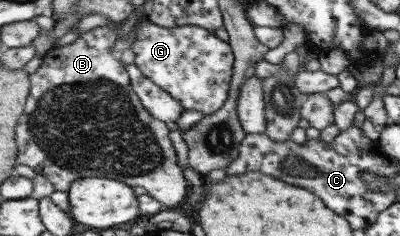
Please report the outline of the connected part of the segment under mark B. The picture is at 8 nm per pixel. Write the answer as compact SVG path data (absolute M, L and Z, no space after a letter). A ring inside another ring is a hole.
M104 25L80 34L69 44L51 46L45 53L40 67L30 75L31 96L16 131L18 163L45 176L57 191L68 193L72 183L80 178L112 178L128 182L128 186L142 186L163 207L176 208L186 202L190 183L178 164L178 154L170 140L170 128L143 105L124 63L110 51L118 38L116 26Z

